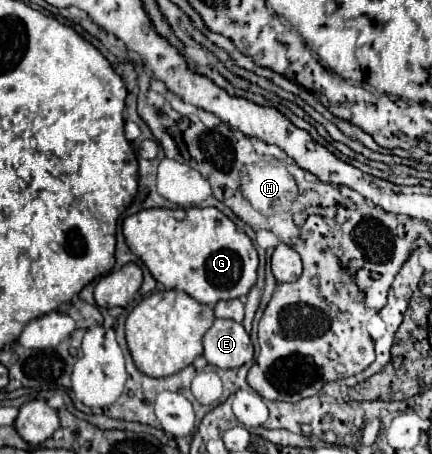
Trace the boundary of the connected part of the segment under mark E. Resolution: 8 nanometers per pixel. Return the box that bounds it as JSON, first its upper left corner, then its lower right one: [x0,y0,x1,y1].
[204,320,254,368]

